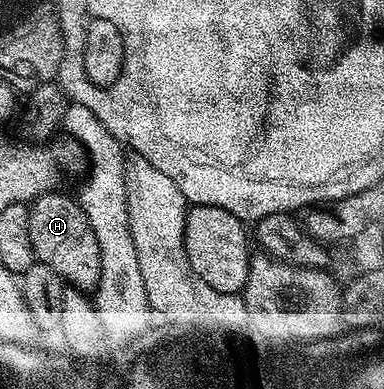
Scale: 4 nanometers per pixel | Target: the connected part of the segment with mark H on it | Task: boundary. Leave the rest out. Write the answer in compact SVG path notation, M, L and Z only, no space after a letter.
M63 190L46 192L29 204L29 242L33 242L33 250L38 263L49 266L63 279L64 285L78 290L84 294L94 293L101 278L101 253L98 250L97 238L94 237L93 229L89 224L85 210L74 195L66 196Z

